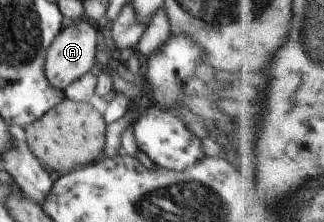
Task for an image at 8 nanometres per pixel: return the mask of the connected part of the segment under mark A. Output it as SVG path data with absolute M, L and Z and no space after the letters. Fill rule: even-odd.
M86 19L76 21L75 25L69 25L61 29L61 33L49 45L45 55L45 77L49 85L57 91L64 91L73 81L83 77L85 73L90 72L95 65L95 52L97 51L97 27L90 25Z

